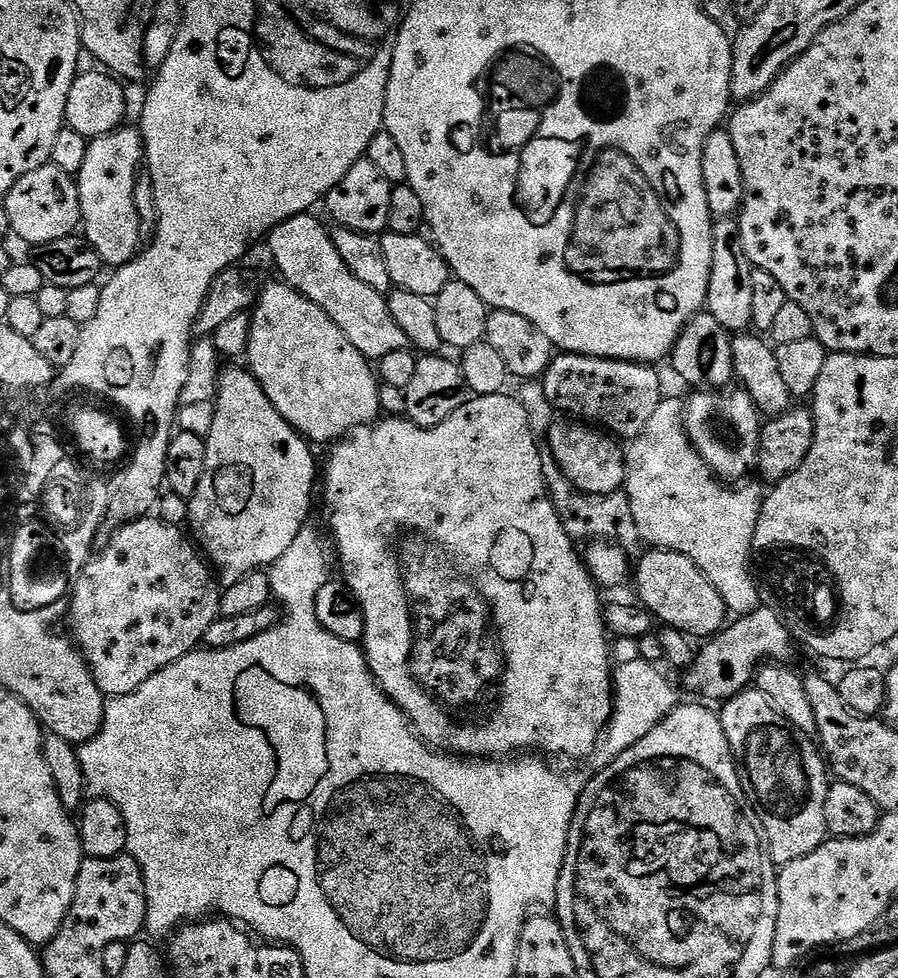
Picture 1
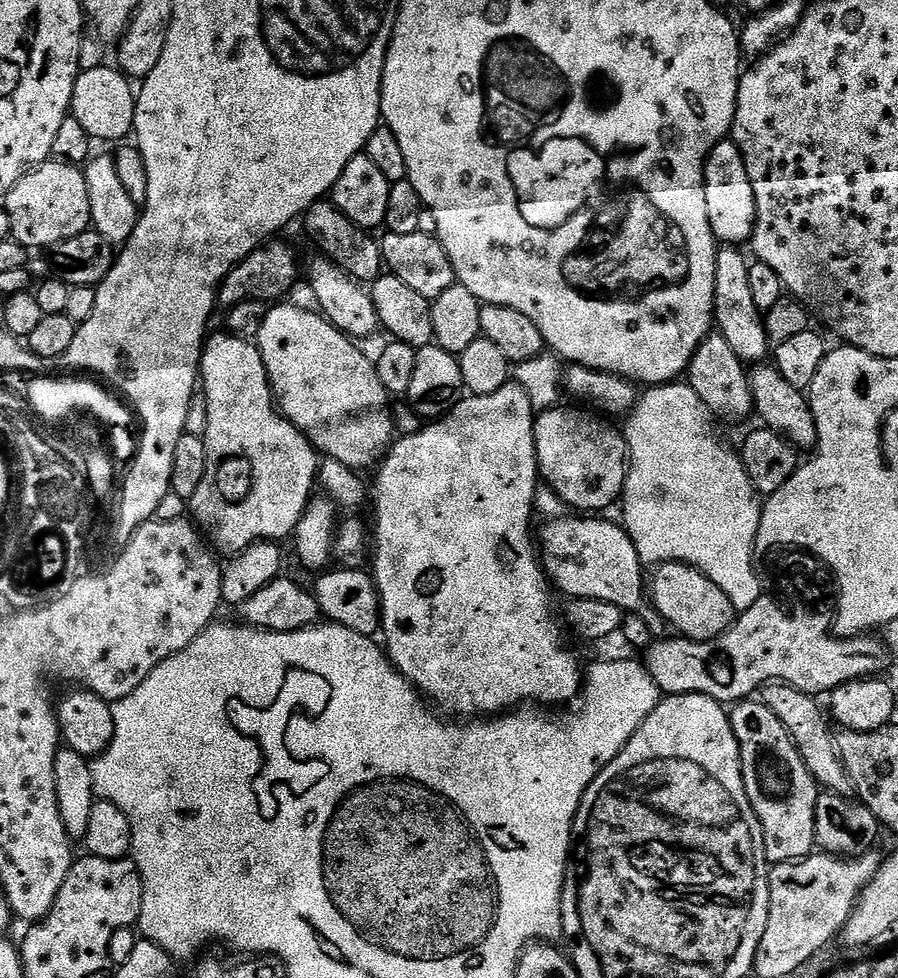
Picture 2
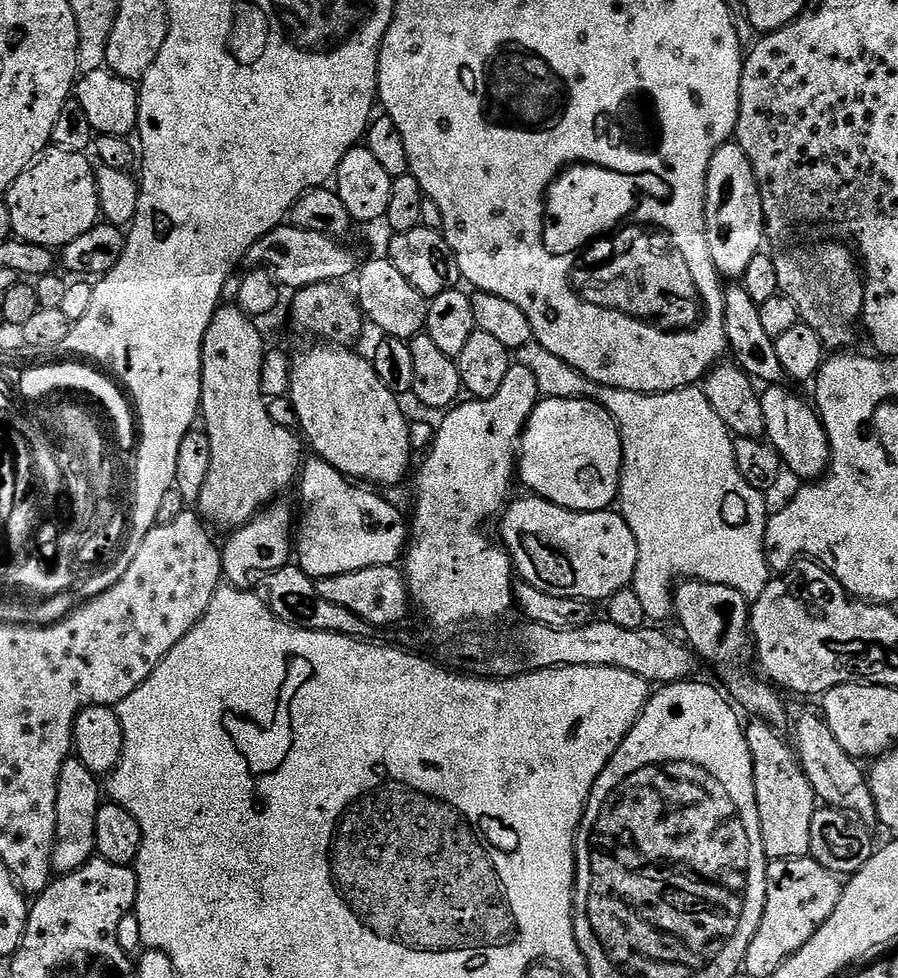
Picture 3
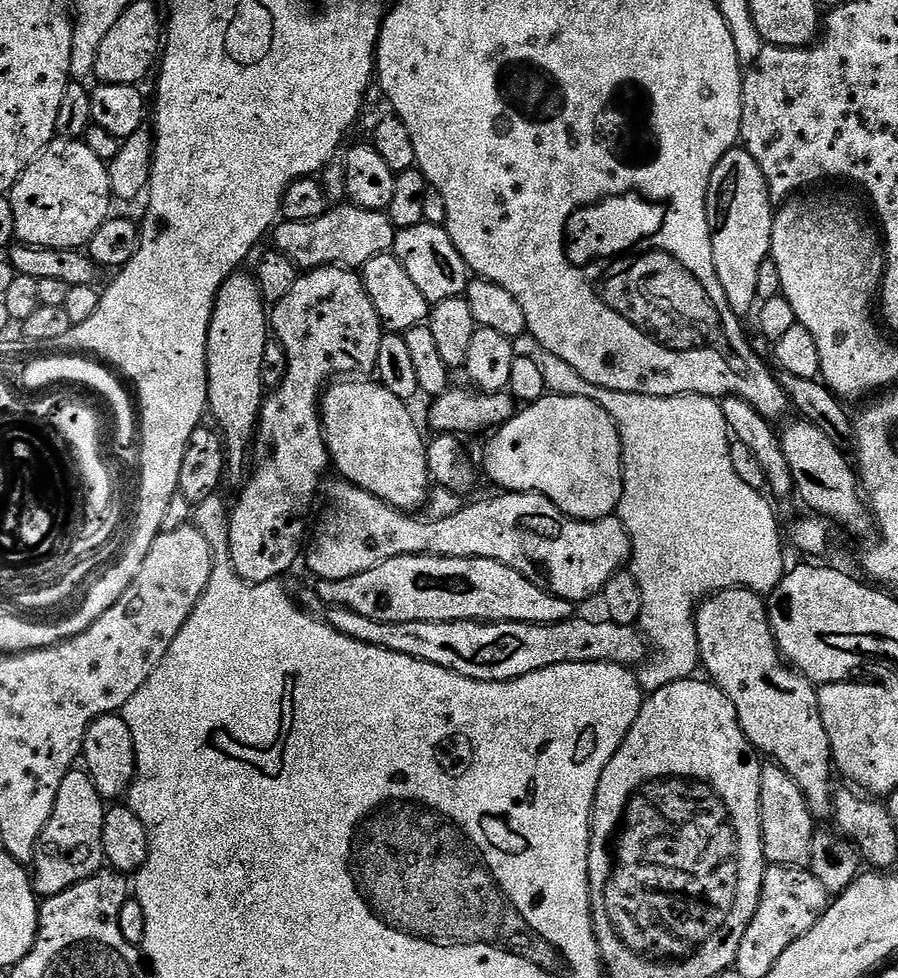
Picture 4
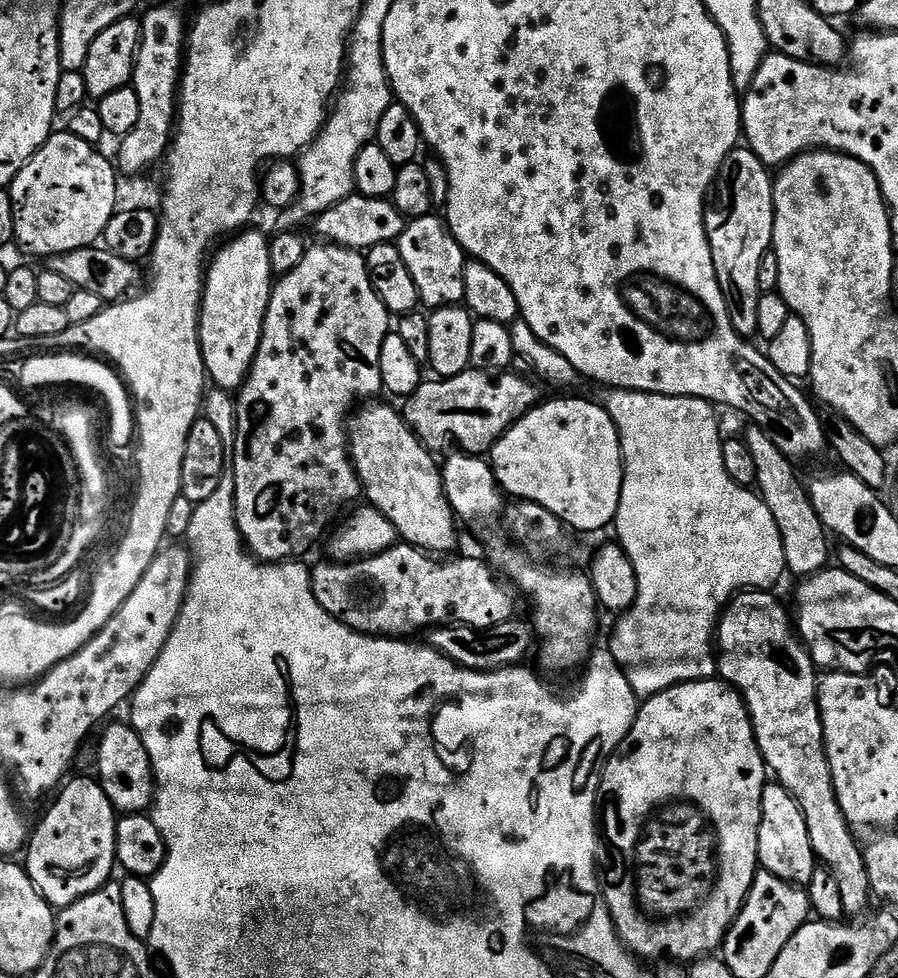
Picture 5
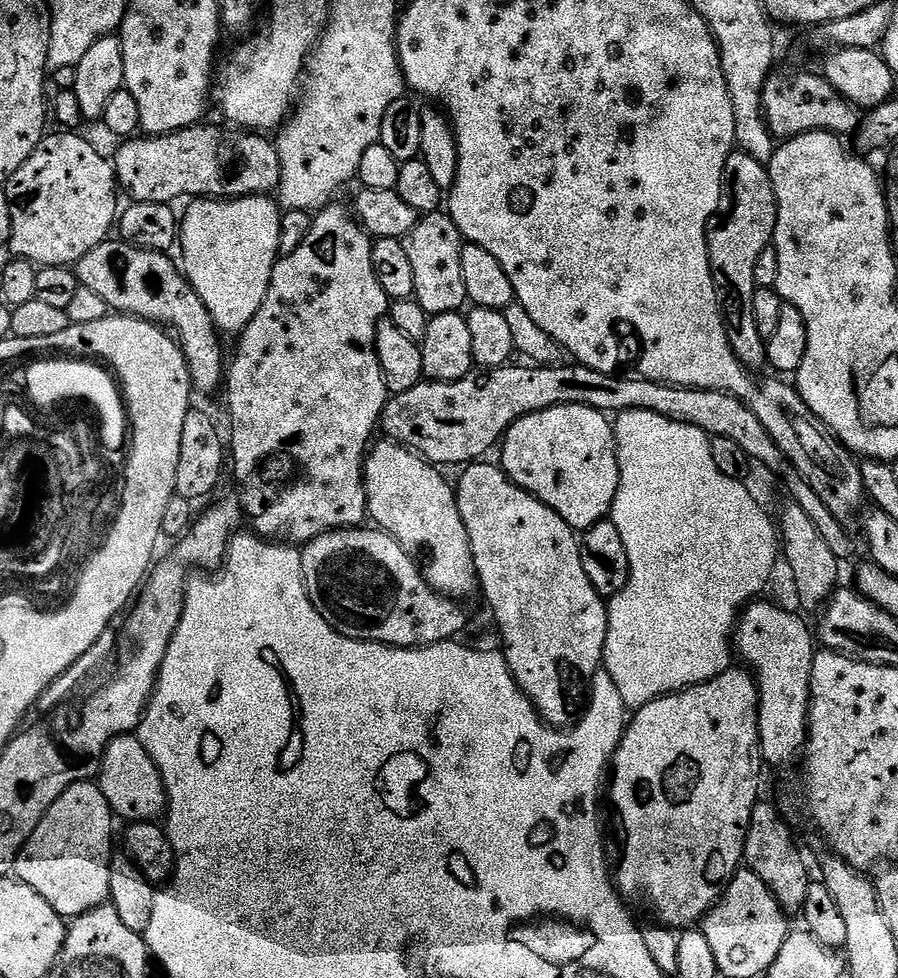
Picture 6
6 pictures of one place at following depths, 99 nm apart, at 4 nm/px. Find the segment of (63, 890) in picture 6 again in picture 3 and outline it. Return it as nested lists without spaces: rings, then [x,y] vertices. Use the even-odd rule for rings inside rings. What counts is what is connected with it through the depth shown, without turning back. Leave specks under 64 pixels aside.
[[[69,758],[62,766],[56,795],[56,841],[52,847],[53,873],[78,870],[97,855],[94,822],[102,803],[102,784],[81,760]]]

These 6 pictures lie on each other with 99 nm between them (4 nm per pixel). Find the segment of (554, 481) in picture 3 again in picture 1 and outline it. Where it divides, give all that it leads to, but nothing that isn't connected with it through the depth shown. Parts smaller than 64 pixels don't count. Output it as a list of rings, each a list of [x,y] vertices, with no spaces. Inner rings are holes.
[[[568,422],[572,424],[555,423],[546,440],[550,443],[552,452],[565,473],[565,476],[579,489],[579,491],[590,495],[609,495],[621,491],[626,482],[626,457],[623,447],[611,435],[604,433],[601,429],[592,427],[582,422]]]

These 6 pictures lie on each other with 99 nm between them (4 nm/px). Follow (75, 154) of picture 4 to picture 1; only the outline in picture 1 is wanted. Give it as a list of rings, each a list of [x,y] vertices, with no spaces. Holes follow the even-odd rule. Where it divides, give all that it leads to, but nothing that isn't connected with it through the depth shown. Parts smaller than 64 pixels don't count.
[[[51,162],[18,178],[8,195],[3,197],[2,207],[10,218],[11,232],[26,238],[33,246],[58,242],[58,238],[73,235],[81,227],[80,185]]]

